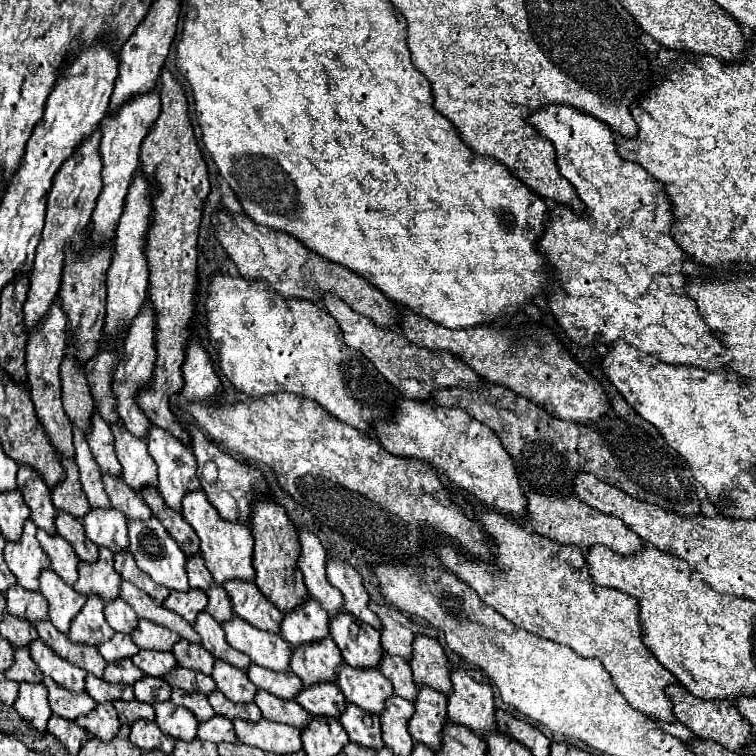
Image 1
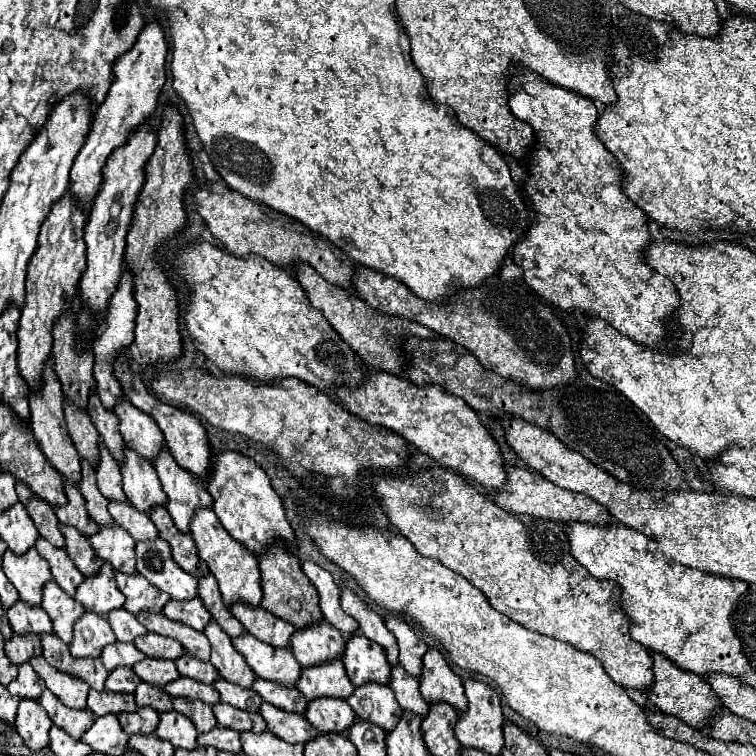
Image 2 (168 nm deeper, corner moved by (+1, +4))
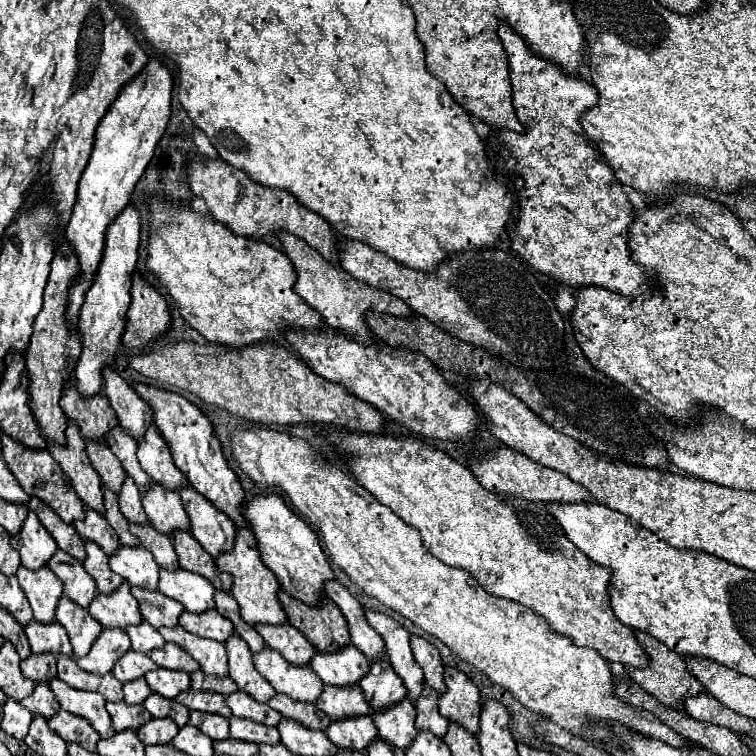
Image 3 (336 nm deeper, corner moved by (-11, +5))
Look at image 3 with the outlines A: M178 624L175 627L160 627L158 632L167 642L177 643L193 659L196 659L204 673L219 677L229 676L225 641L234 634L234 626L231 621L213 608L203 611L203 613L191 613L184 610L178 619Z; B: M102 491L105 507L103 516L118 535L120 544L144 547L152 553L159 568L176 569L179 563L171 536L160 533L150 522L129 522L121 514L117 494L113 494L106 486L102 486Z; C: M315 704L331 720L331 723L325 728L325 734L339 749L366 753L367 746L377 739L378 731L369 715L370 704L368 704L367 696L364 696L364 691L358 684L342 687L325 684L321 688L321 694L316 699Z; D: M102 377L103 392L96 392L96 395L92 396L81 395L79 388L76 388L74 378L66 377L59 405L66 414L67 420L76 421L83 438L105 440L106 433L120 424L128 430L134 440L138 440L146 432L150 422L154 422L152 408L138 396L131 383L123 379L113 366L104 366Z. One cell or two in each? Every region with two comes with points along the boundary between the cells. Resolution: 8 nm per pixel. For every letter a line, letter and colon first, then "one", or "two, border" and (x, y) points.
A: two, border (179, 625), (190, 633), (224, 642)
B: two, border (129, 522), (129, 530), (141, 545)
C: two, border (368, 715), (354, 714), (331, 720)
D: two, border (102, 393), (107, 397), (109, 406), (114, 411), (119, 423)

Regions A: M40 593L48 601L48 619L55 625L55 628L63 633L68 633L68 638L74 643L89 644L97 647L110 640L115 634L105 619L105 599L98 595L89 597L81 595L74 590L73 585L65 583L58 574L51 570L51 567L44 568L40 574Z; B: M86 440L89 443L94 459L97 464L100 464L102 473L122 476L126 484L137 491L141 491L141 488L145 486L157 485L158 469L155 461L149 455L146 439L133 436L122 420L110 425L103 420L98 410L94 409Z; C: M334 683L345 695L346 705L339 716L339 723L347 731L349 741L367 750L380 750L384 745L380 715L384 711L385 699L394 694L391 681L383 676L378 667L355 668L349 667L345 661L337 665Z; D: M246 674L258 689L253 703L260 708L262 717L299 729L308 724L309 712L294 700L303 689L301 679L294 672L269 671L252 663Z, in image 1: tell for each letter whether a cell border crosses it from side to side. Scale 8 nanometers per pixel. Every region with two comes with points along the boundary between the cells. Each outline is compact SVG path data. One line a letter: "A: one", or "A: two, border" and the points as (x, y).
A: two, border (87, 597), (80, 610), (70, 620), (68, 632)
B: two, border (110, 425), (114, 440), (114, 453), (121, 467), (120, 474)
C: two, border (346, 701), (355, 703), (370, 714), (379, 715)
D: two, border (257, 688), (260, 687), (281, 698), (293, 699)

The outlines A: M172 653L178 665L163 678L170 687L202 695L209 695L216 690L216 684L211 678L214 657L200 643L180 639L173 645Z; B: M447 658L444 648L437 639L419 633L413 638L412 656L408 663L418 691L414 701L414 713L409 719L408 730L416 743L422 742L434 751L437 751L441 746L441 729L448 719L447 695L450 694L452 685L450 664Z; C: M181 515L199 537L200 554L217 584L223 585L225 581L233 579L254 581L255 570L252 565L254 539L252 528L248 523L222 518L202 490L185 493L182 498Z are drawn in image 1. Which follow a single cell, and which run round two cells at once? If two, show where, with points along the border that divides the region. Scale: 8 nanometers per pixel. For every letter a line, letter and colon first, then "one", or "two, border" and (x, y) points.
A: two, border (177, 665), (203, 671), (210, 675)
B: two, border (418, 687), (421, 684), (429, 685), (446, 695)
C: one

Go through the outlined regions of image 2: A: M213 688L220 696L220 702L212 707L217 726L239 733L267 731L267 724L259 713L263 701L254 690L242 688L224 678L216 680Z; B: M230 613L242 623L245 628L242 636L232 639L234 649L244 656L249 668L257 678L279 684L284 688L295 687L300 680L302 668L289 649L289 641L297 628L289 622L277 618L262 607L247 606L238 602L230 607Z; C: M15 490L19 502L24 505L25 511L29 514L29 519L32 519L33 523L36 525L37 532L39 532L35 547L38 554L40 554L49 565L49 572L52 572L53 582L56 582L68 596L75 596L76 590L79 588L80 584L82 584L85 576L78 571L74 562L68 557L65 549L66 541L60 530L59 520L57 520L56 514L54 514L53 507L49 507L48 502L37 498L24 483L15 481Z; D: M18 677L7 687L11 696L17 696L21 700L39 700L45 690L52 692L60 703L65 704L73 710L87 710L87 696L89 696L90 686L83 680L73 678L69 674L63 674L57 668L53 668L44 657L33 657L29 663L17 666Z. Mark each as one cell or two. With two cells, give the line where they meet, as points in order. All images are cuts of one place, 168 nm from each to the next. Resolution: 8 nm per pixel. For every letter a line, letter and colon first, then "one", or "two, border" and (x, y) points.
A: two, border (220, 702), (245, 711), (258, 713)
B: two, border (245, 632), (274, 647), (288, 649)
C: two, border (39, 537), (45, 538), (57, 547), (64, 548)
D: two, border (28, 663), (43, 681), (46, 689)

